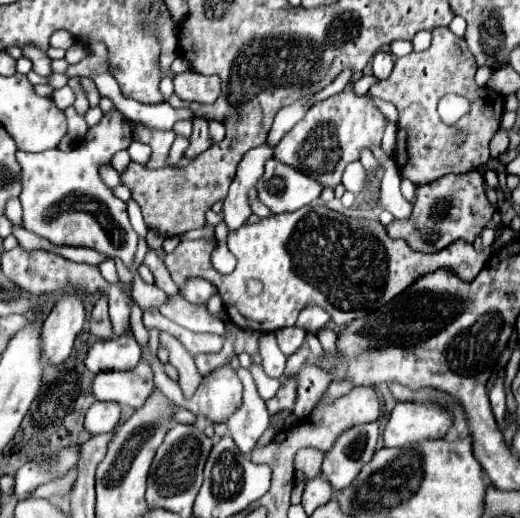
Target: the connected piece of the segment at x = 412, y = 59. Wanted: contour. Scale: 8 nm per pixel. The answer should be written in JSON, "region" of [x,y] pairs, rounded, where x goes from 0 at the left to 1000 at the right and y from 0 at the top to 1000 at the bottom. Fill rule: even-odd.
{"region":[[[837,54],[833,81],[813,100],[790,100],[763,112],[756,143],[740,158],[721,158],[710,174],[713,185],[760,201],[767,216],[760,309],[767,336],[794,355],[825,355],[856,336],[890,336],[906,324],[921,324],[940,309],[940,274],[960,251],[967,224],[967,185],[921,170],[910,154],[917,135],[913,112],[906,108],[890,73],[875,69],[863,54]],[[856,181],[879,181],[906,197],[898,224],[879,239],[860,243],[840,220],[840,201]],[[879,259],[894,259],[894,274],[879,282]]]}

